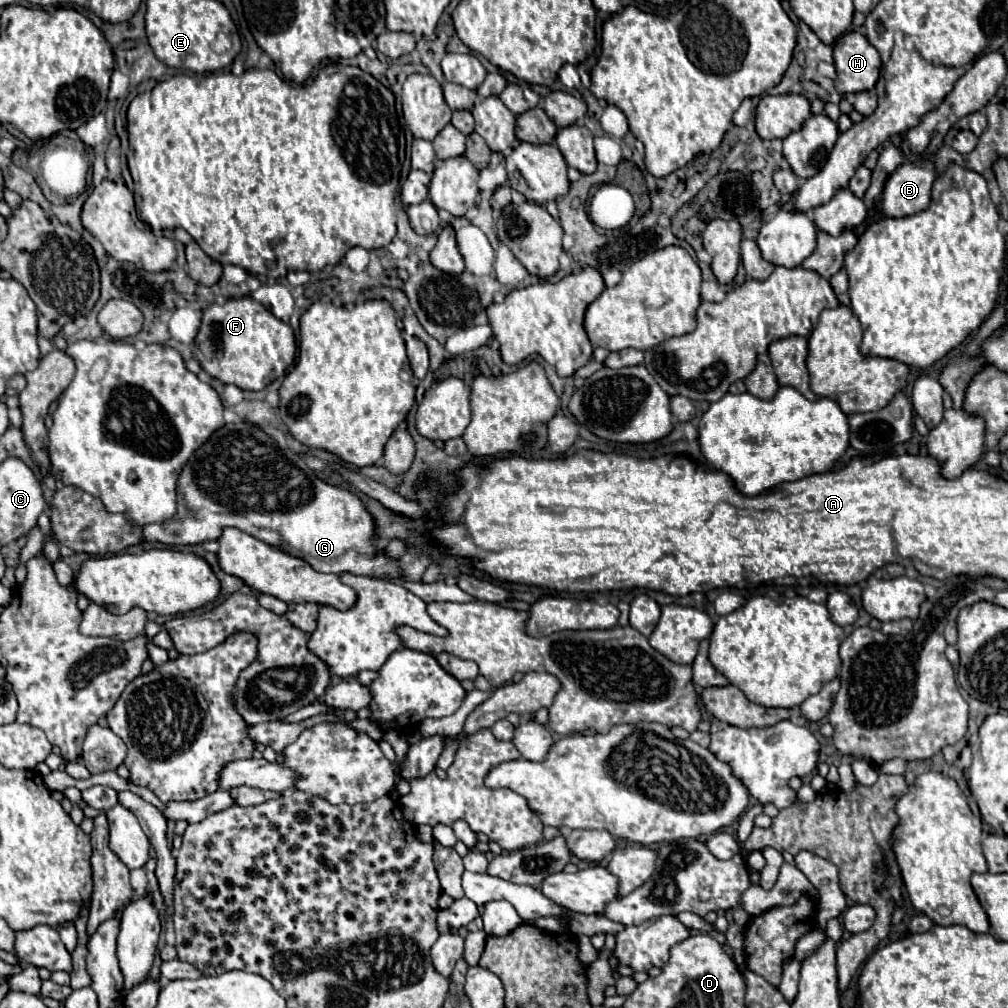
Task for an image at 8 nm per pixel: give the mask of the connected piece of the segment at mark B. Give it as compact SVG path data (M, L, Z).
M931 159L903 163L885 183L883 213L887 217L905 217L925 211L931 203L931 185L937 171Z

